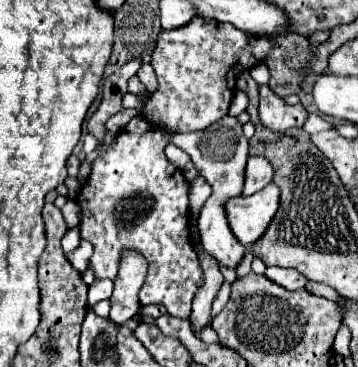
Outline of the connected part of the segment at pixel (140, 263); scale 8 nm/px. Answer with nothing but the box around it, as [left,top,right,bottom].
[110,250,148,324]

